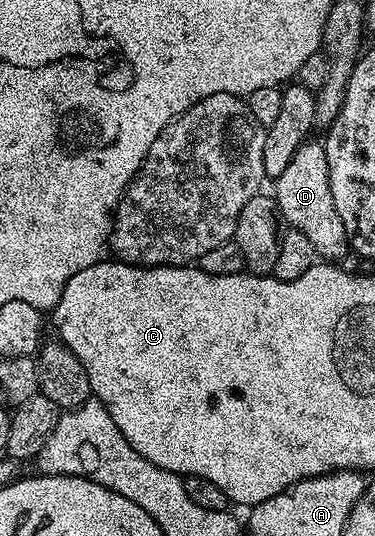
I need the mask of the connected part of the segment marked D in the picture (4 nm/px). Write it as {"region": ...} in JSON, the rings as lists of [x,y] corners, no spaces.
{"region":[[[307,141],[300,145],[300,149],[296,149],[288,169],[284,169],[284,173],[280,173],[273,184],[272,195],[278,202],[281,218],[293,230],[304,233],[304,237],[312,241],[312,249],[316,249],[318,256],[326,261],[338,261],[348,251],[346,230],[344,221],[340,221],[340,213],[336,213],[336,205],[332,202],[326,148],[321,142],[314,142]]]}

